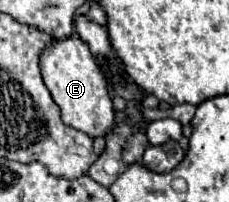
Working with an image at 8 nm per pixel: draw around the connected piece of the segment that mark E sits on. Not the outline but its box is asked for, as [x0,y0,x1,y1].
[39,36,115,138]

